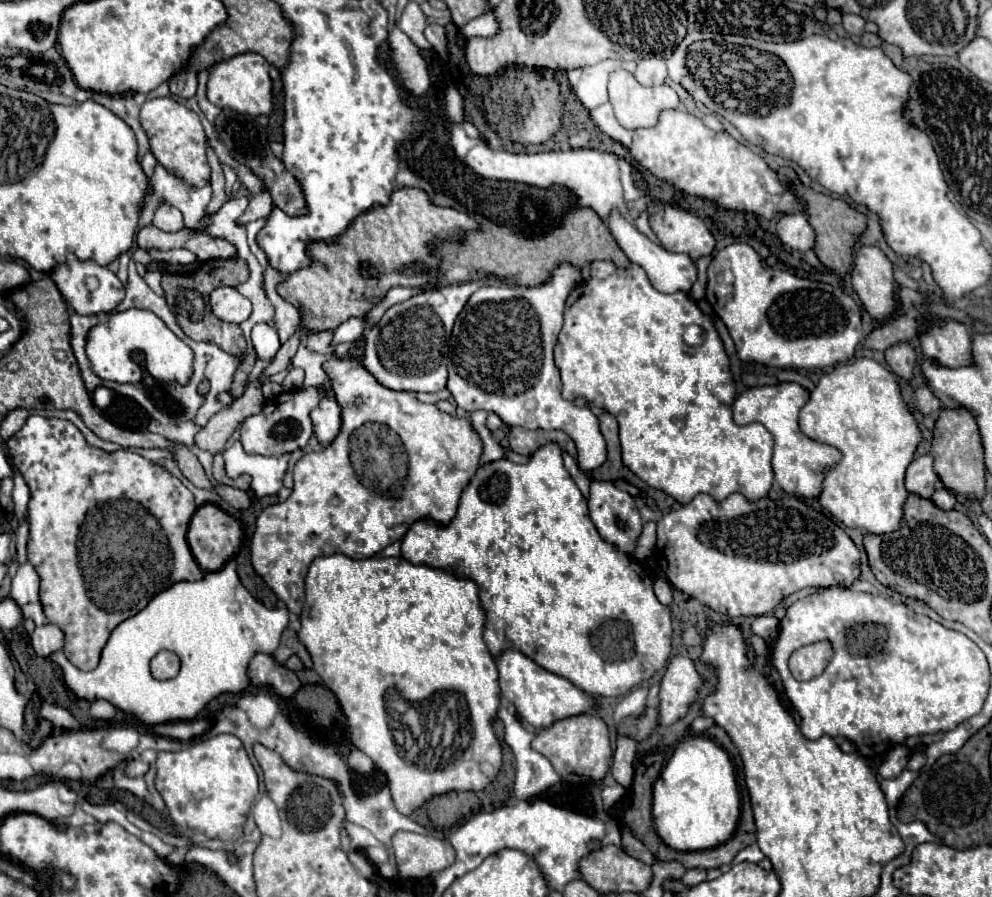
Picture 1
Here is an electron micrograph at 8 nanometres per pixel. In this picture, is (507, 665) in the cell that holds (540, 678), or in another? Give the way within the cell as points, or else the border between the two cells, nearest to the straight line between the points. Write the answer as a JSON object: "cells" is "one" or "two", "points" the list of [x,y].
{"cells":"one","points":[[528,670],[509,655],[505,663]]}

